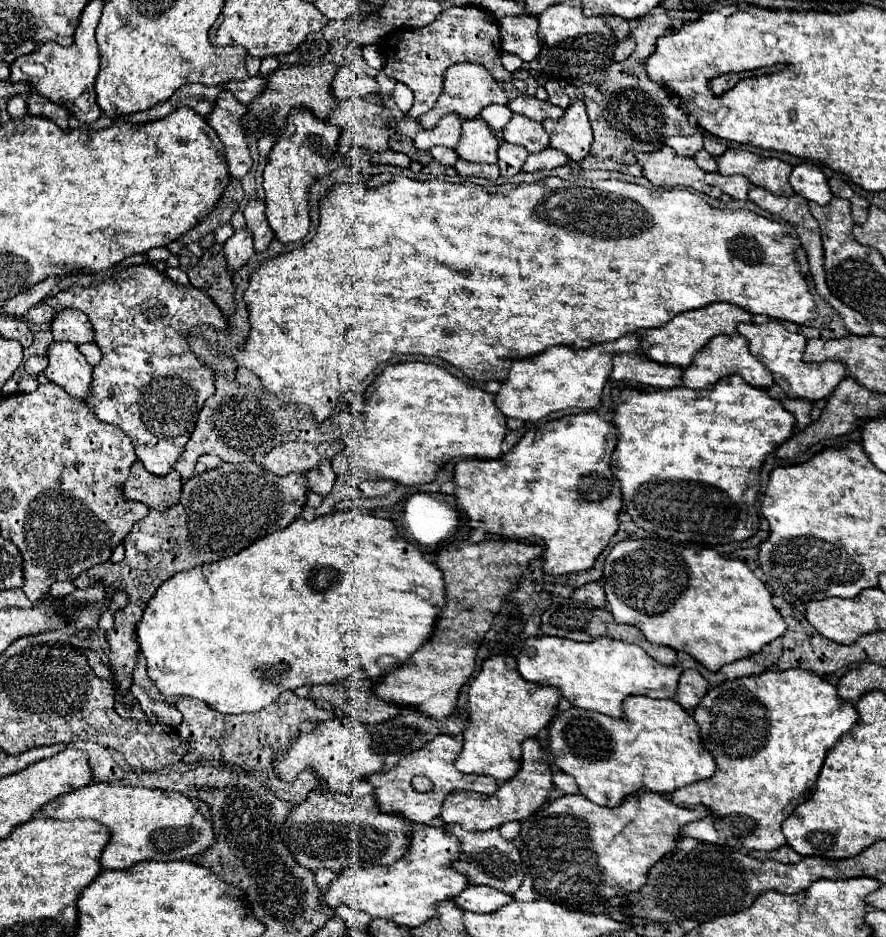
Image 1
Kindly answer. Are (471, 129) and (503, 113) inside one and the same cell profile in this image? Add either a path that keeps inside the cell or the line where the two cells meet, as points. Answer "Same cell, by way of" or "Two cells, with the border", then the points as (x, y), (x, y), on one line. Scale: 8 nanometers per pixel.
Two cells, with the border (479, 117), (483, 120), (483, 123), (485, 123), (485, 125), (487, 125), (488, 128), (490, 128), (491, 135), (493, 135), (495, 139), (501, 141)

